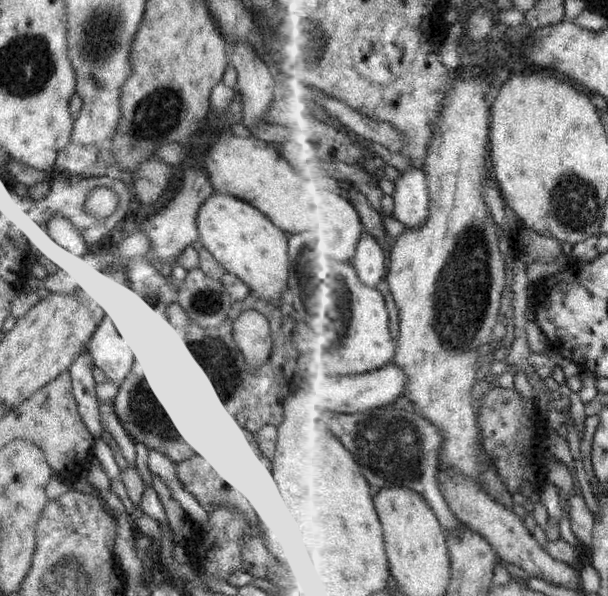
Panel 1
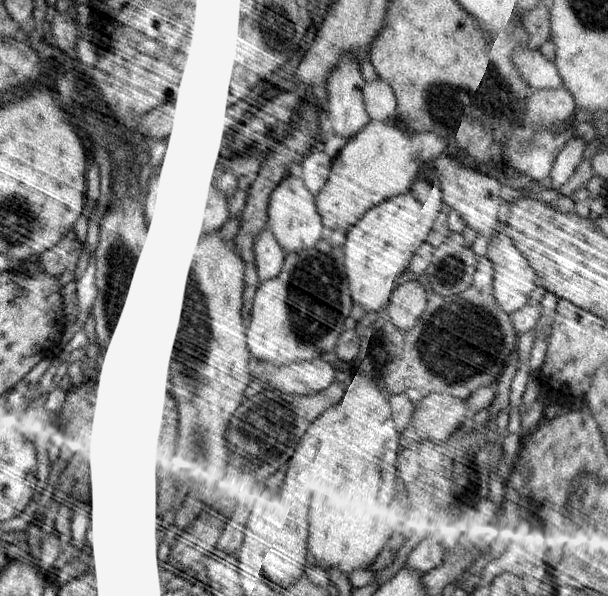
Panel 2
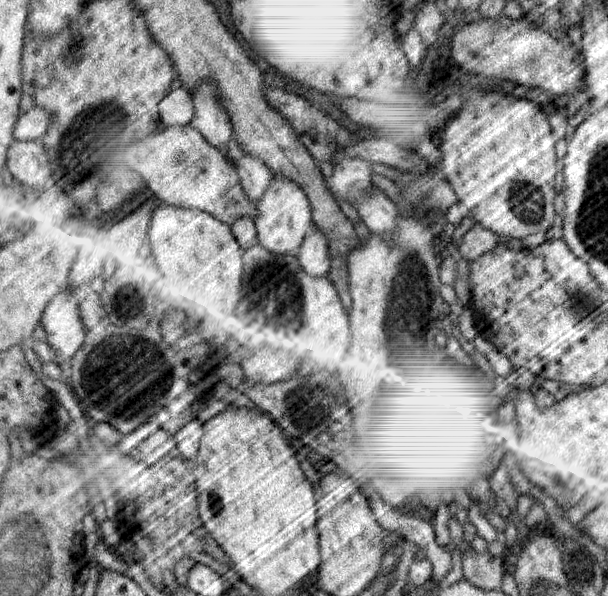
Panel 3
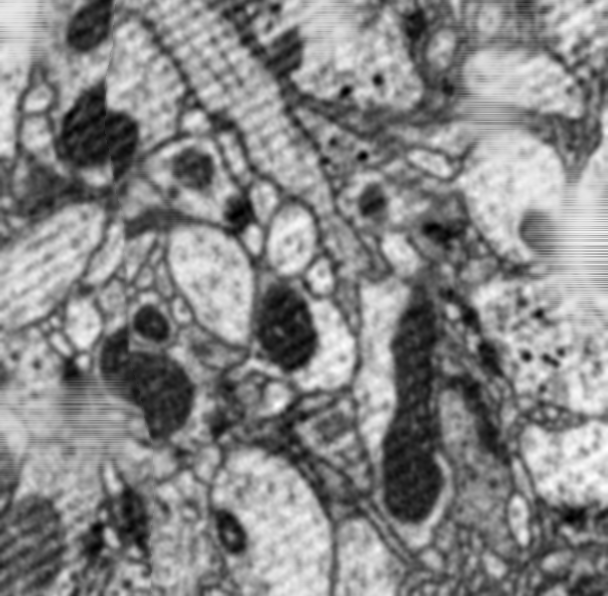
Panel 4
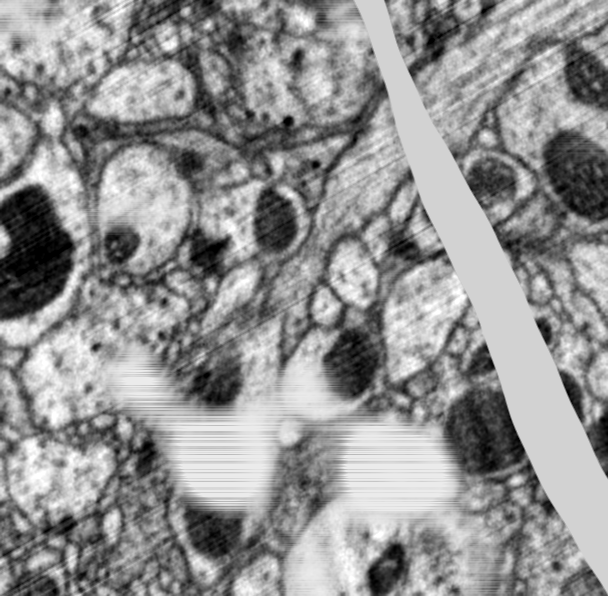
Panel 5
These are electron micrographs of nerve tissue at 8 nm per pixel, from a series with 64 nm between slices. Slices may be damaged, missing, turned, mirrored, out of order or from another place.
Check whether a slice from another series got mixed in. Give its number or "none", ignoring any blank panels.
none

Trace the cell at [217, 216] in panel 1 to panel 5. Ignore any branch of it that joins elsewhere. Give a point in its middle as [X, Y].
[427, 302]

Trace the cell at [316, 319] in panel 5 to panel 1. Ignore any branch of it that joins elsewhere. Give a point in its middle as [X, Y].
[368, 261]

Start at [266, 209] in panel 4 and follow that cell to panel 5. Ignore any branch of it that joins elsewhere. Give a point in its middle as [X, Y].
[377, 235]

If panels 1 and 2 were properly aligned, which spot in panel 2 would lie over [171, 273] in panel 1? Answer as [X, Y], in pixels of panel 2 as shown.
[476, 230]

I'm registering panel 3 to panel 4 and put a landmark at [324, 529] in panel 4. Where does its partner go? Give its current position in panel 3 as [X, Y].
[310, 503]

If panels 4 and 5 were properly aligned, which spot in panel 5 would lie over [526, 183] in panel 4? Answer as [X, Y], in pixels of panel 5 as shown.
[135, 191]

